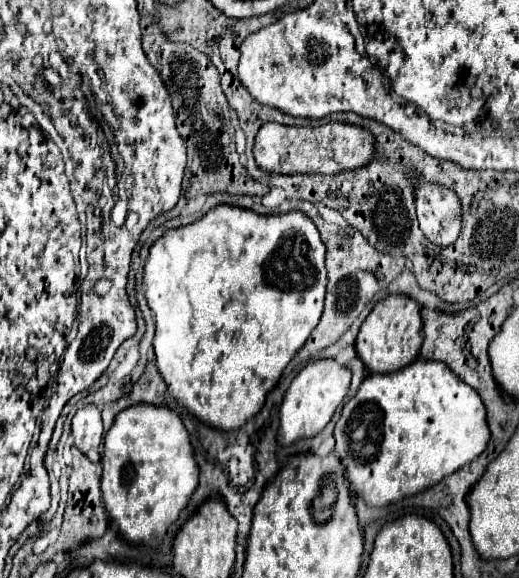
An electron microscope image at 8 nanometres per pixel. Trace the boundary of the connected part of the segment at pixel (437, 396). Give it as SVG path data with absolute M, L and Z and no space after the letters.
M418 359L412 365L392 373L368 375L362 381L358 393L344 405L340 421L334 429L334 437L336 451L342 465L346 467L350 487L368 505L384 507L436 485L444 477L470 463L486 449L490 429L482 399L472 387L458 379L458 375L454 375L444 363Z

